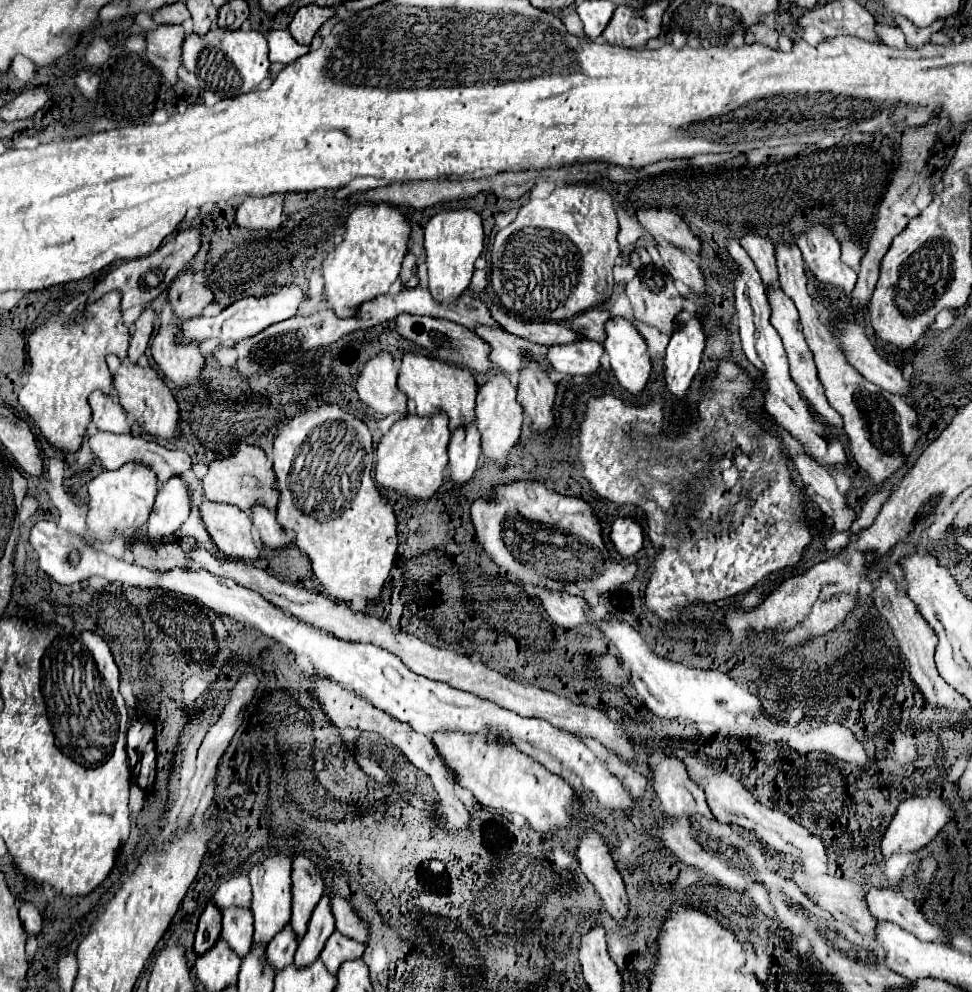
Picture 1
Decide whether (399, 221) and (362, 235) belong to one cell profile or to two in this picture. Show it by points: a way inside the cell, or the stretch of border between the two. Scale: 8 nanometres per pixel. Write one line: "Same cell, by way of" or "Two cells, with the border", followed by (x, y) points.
Same cell, by way of (367, 226)

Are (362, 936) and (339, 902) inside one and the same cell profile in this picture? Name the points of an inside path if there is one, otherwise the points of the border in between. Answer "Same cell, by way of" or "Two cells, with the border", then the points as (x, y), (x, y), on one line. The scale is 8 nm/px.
Same cell, by way of (342, 922)

